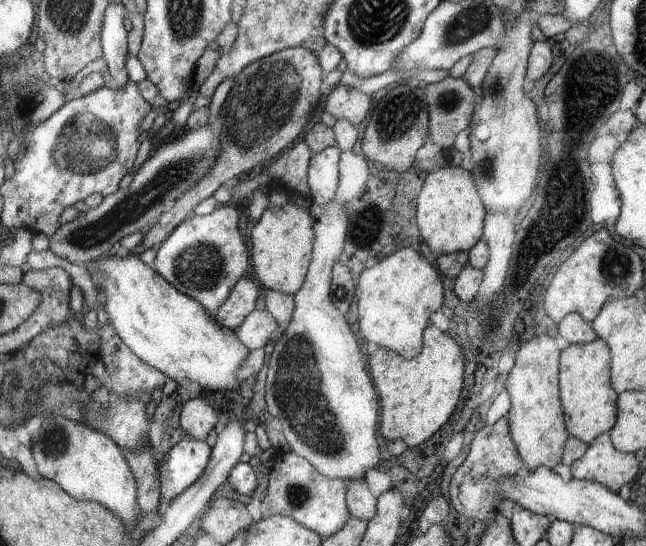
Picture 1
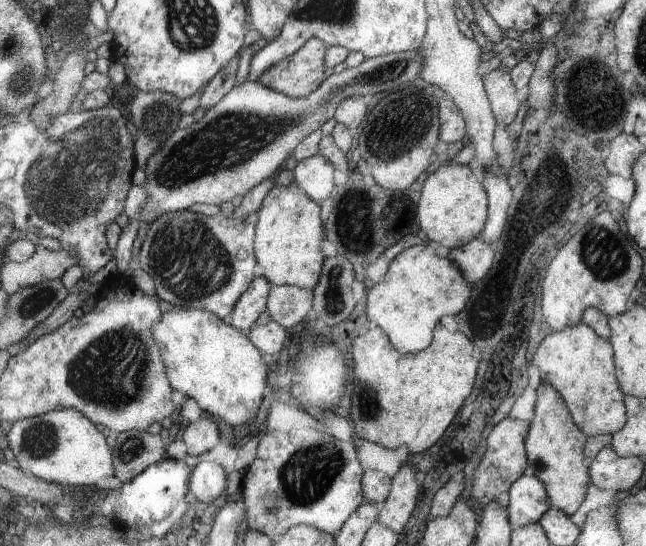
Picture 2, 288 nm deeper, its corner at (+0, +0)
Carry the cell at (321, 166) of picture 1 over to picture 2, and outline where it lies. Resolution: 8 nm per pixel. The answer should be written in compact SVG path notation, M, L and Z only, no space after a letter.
M319 154L299 162L299 166L293 170L293 180L299 188L305 190L309 198L325 204L335 190L335 172L335 164Z

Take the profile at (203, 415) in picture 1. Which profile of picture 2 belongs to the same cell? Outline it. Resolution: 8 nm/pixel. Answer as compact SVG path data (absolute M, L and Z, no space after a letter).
M199 418L187 426L183 440L187 444L187 454L199 456L217 446L221 430L213 418Z

